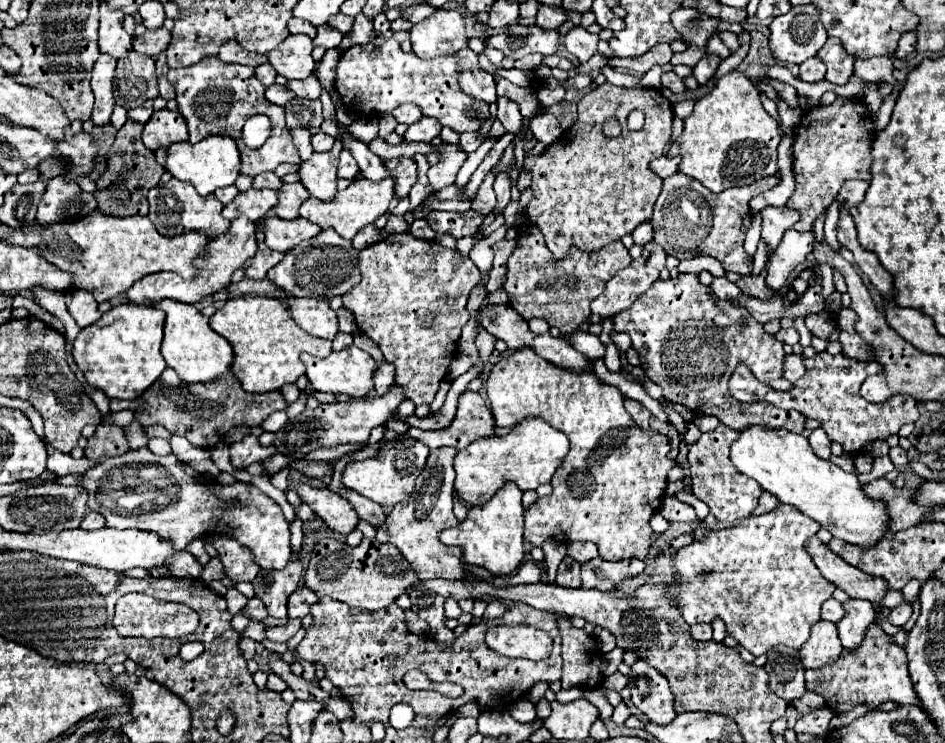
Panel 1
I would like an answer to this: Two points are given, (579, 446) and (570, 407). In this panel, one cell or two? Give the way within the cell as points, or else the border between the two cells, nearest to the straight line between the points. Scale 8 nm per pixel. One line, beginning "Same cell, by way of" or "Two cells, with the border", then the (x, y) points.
Same cell, by way of (577, 428)

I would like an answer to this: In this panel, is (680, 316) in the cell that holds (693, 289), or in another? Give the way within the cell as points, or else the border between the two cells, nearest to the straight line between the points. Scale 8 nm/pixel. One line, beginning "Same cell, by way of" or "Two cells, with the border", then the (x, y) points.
Same cell, by way of (687, 303)

